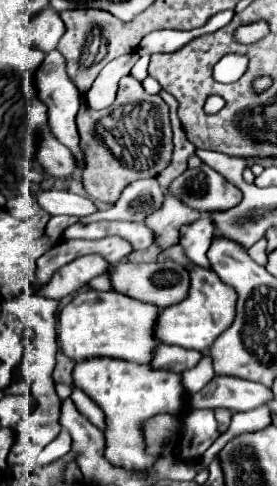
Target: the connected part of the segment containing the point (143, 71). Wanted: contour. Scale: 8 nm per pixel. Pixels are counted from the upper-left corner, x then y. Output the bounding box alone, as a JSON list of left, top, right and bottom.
[132,56,150,80]

